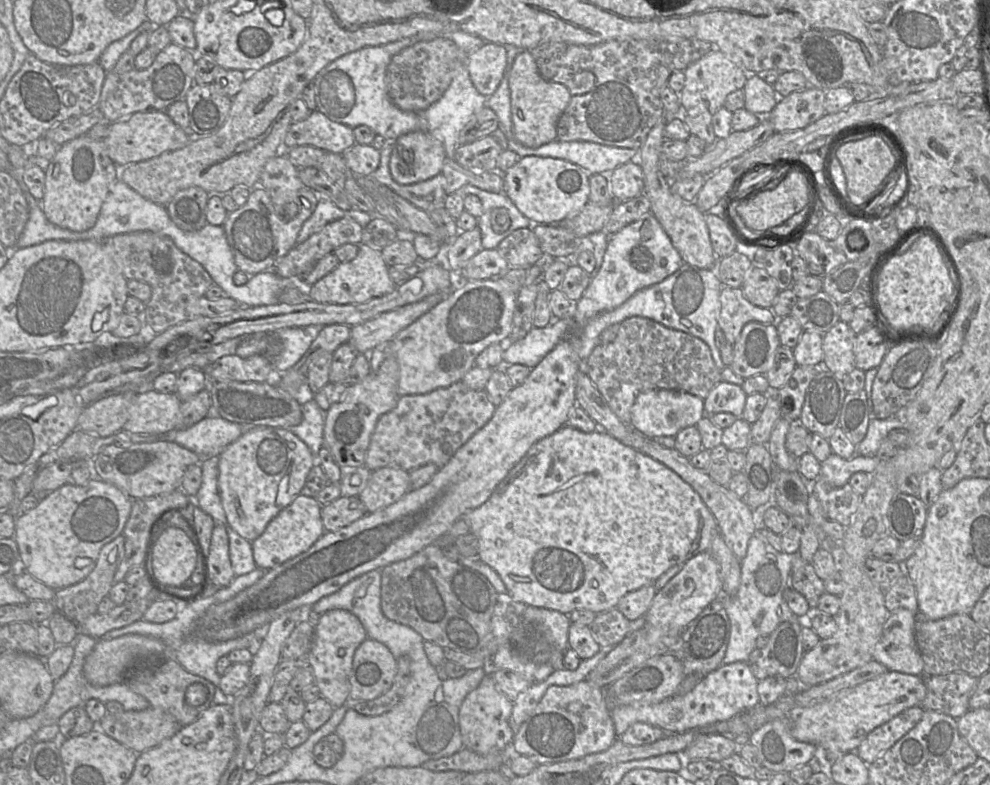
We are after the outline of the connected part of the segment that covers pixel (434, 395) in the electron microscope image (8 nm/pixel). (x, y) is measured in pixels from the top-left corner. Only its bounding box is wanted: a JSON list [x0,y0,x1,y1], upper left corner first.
[364,381,495,472]

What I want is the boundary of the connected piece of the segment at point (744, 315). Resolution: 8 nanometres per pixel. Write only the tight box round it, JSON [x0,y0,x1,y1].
[718,286,778,344]

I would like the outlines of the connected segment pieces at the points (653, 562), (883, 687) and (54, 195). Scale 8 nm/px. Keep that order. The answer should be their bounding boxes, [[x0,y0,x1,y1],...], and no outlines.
[[459,425,719,616],[791,670,925,752],[42,134,116,231]]

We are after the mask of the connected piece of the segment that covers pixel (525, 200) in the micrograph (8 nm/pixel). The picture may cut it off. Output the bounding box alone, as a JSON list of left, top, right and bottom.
[503,156,590,224]

